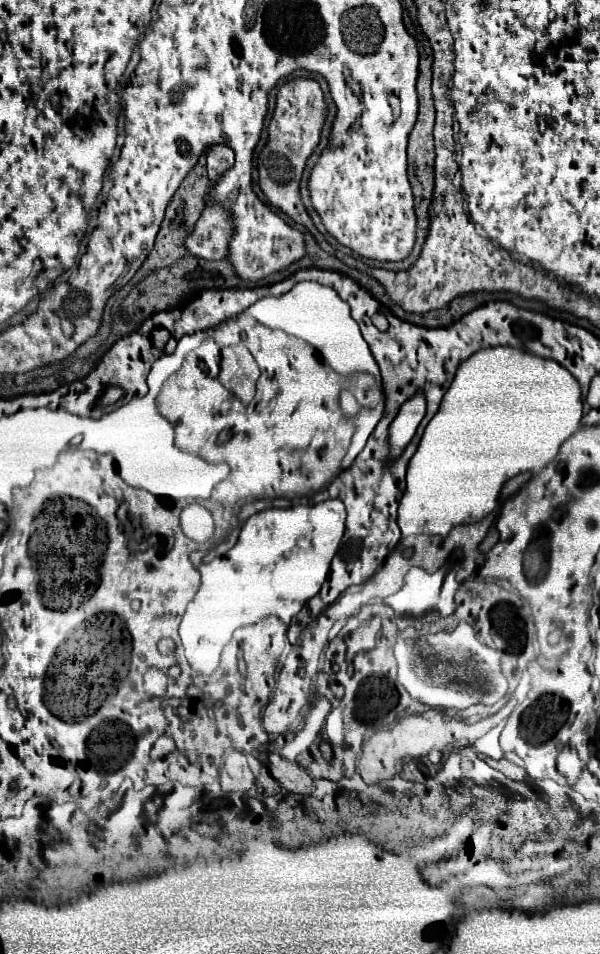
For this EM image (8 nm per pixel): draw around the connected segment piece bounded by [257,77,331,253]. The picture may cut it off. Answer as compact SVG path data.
M297 77L297 79L291 79L289 83L285 83L277 93L275 113L273 113L269 129L267 129L269 139L257 159L257 171L259 171L259 187L265 193L267 203L273 207L279 207L295 223L303 225L315 237L319 247L325 249L327 253L331 253L331 245L315 229L313 221L309 219L309 215L299 199L299 181L303 175L303 167L319 143L323 119L325 119L325 101L323 101L323 93L321 93L317 81Z

